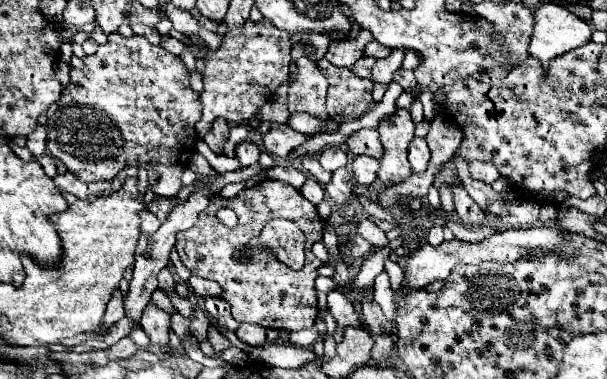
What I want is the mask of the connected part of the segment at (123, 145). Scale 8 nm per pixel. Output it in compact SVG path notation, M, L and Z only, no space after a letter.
M114 32L100 50L104 50L104 56L102 52L86 56L84 68L70 70L70 84L62 88L62 98L48 108L48 150L54 158L64 162L80 182L112 180L122 168L136 166L150 172L150 188L156 198L174 198L182 186L182 170L196 152L198 134L194 124L202 114L200 94L188 86L188 68L178 56L164 52L142 36L124 38Z

